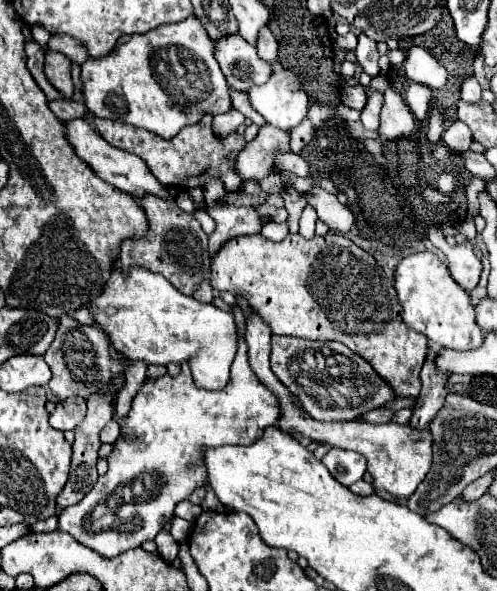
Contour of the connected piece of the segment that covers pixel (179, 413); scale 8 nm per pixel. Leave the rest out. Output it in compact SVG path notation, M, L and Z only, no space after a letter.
M224 291L220 297L231 306L238 326L238 352L228 386L218 392L196 388L186 364L174 378L146 380L128 416L118 420L122 432L114 452L108 456L108 474L100 476L78 504L58 514L58 530L68 532L80 544L106 558L138 548L144 540L154 540L168 516L174 516L176 504L206 482L206 468L200 458L202 446L252 444L280 416L276 396L260 384L248 366L242 340L244 318L234 294Z

